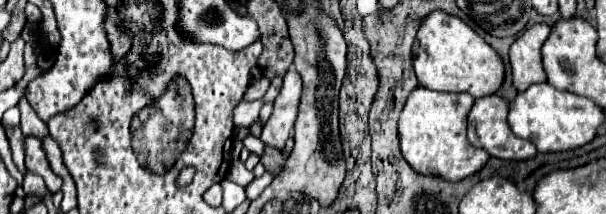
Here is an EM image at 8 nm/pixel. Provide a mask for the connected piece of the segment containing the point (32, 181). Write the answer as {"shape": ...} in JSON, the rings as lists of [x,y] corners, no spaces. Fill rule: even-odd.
{"shape":[[[30,171],[24,175],[24,183],[22,183],[22,187],[24,187],[26,193],[34,193],[34,195],[40,195],[40,197],[44,197],[44,195],[48,193],[48,189],[46,189],[42,177],[38,177],[38,175],[30,173]]]}

